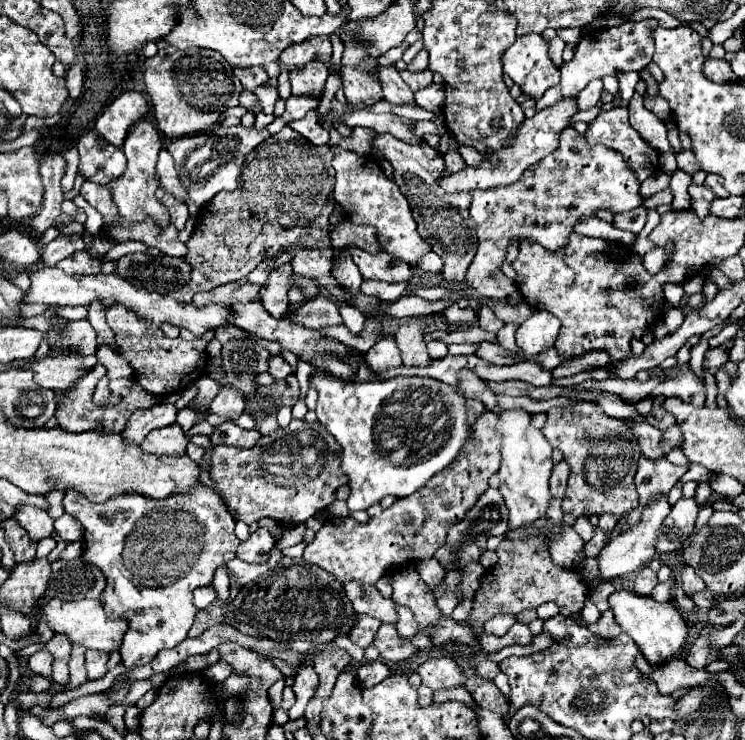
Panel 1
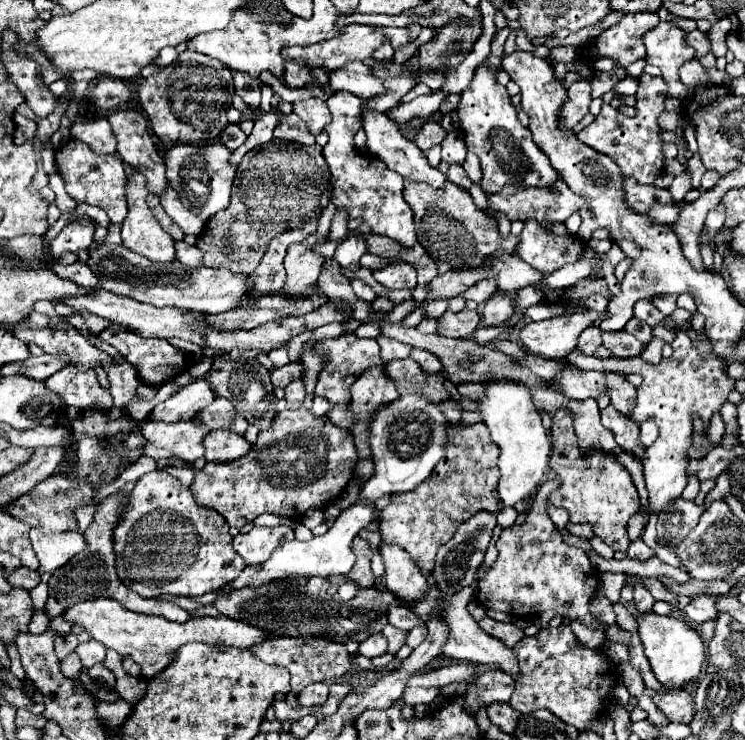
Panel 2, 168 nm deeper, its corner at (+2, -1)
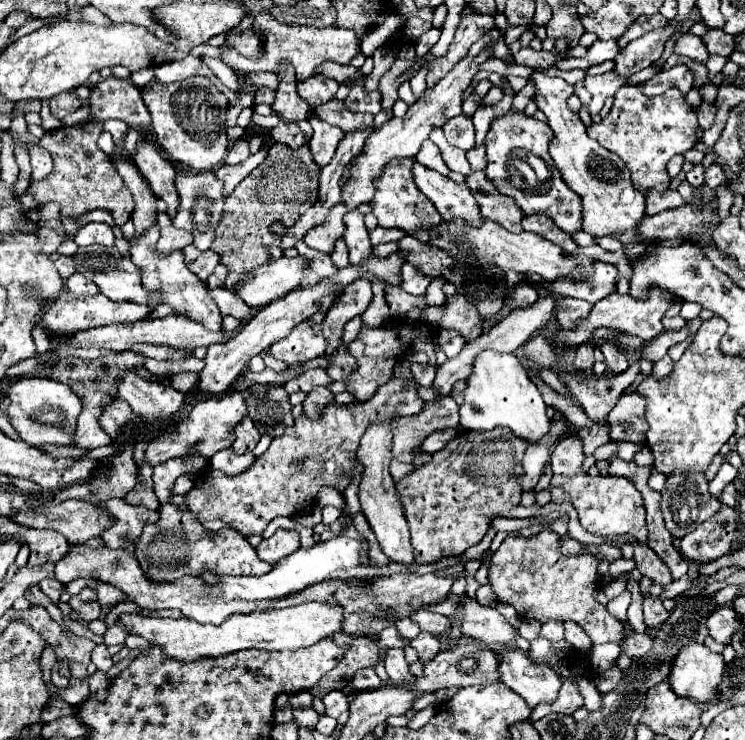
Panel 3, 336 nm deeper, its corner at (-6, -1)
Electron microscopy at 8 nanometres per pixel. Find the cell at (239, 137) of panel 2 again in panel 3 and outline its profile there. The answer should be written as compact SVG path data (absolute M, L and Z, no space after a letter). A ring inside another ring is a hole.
M237 139L231 143L229 147L229 153L227 153L227 159L225 163L231 163L231 165L237 165L241 159L245 159L249 155L249 143L245 139Z

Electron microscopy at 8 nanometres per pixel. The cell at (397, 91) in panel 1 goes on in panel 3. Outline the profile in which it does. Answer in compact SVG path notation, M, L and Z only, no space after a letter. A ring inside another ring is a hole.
M327 63L323 65L323 69L319 69L321 75L335 79L339 85L345 87L361 87L365 89L365 75L361 75L359 67L353 65L335 65L335 63Z

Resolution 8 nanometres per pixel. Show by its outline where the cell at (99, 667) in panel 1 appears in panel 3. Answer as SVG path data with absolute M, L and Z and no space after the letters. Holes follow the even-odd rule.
M95 645L93 653L91 653L91 663L93 663L97 669L101 669L101 671L111 669L113 659L111 659L111 655L109 655L109 651L107 651L107 645Z

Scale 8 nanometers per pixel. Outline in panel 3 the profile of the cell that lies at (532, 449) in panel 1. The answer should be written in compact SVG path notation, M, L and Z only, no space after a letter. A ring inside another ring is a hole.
M483 351L473 365L473 373L467 379L465 403L459 409L461 421L459 425L465 429L481 431L483 425L507 425L515 437L527 441L527 451L523 457L523 473L517 477L523 491L533 491L543 469L549 465L551 449L541 443L541 439L549 433L549 417L545 415L543 395L537 385L529 379L525 367L513 353L495 353Z

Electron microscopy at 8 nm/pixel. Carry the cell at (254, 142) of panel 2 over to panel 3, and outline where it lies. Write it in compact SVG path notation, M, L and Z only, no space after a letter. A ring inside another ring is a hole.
M263 143L257 153L251 153L251 155L249 155L245 161L241 161L239 165L221 165L221 167L217 169L219 179L223 179L223 183L225 183L225 191L223 191L225 195L231 193L231 189L233 189L239 181L243 181L243 179L265 159L269 147L271 147L269 143Z

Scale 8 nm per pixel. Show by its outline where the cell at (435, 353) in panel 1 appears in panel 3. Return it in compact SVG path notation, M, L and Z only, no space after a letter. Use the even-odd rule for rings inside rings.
M413 363L411 365L411 373L413 373L413 379L423 385L423 387L431 387L435 375L437 375L437 367L433 365L421 365L421 363Z

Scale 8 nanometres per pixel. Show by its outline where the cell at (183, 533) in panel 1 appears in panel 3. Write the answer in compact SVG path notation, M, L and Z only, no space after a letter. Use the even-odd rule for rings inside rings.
M173 503L159 505L159 519L143 527L143 533L137 539L133 553L135 559L139 561L139 567L145 571L145 577L155 583L173 583L185 575L203 575L207 571L213 575L263 575L267 573L267 569L271 569L271 565L259 561L255 549L237 529L225 525L219 531L207 531L189 509L183 511L179 505Z

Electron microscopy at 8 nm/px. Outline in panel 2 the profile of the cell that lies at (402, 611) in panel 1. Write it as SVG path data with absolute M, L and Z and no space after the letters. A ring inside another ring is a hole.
M415 627L415 629L411 629L407 633L407 645L415 649L415 647L419 647L423 643L425 637L427 637L427 627Z

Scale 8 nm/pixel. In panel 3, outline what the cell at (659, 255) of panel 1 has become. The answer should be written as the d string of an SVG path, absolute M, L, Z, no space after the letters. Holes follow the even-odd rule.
M507 111L503 117L497 117L491 123L491 129L485 139L487 147L487 179L495 185L495 189L507 197L513 197L515 203L523 209L527 215L545 213L549 215L555 225L559 225L565 233L575 233L583 227L583 205L581 197L563 181L559 169L555 169L551 155L547 153L547 141L551 141L551 129L547 129L547 123L535 121L533 117L527 117L525 113L513 113ZM529 157L539 157L549 171L547 179L539 179L533 165L529 163Z

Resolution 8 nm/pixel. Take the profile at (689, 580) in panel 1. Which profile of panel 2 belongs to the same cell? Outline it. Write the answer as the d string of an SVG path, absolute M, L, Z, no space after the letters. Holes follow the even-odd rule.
M699 595L699 597L695 597L693 603L687 605L683 611L695 623L705 623L705 621L717 619L715 597L711 597L711 595Z

